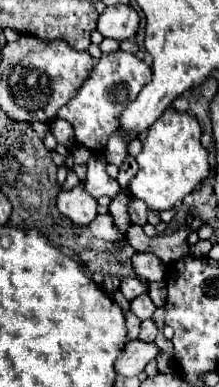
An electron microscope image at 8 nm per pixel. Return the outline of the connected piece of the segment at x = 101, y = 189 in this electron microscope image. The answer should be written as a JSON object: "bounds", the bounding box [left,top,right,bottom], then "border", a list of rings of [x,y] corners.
{"bounds":[80,155,120,199],"border":[[[92,155],[90,157],[90,167],[88,167],[88,173],[86,173],[86,179],[80,181],[80,185],[84,187],[84,191],[96,199],[100,199],[102,195],[108,195],[110,199],[118,195],[120,191],[120,185],[116,179],[108,177],[106,173],[106,157],[104,155]]]}

